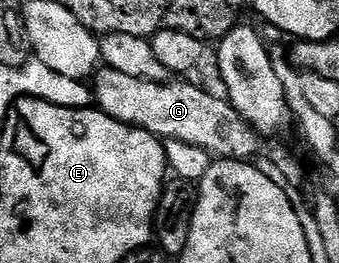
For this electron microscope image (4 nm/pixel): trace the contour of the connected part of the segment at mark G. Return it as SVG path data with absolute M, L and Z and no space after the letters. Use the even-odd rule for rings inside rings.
M103 66L93 77L93 100L99 111L109 118L145 130L164 141L189 142L189 146L197 146L215 158L254 161L260 155L260 133L245 118L241 118L241 114L237 114L230 100L222 95L214 96L183 80L186 79L149 82L145 78L132 78L130 74L121 74L121 70Z

